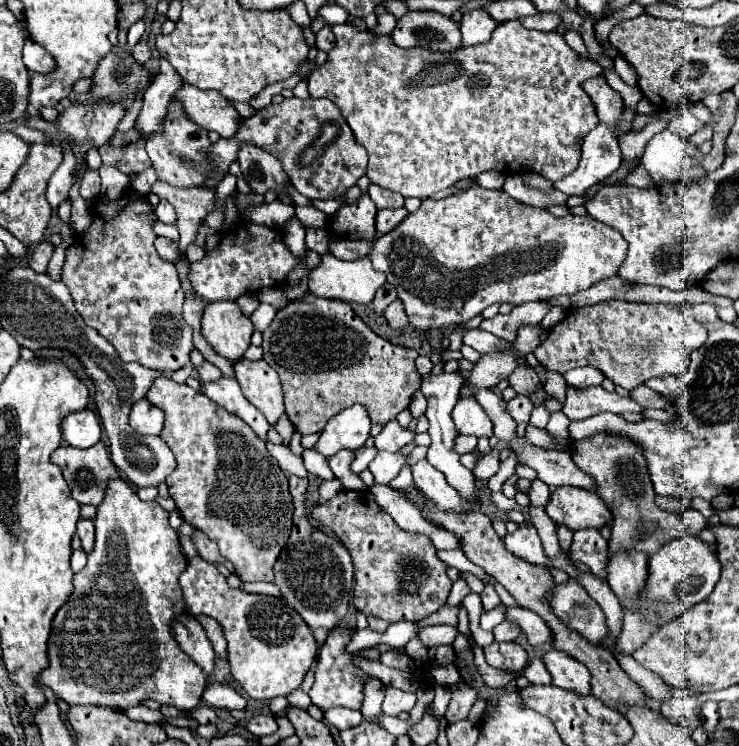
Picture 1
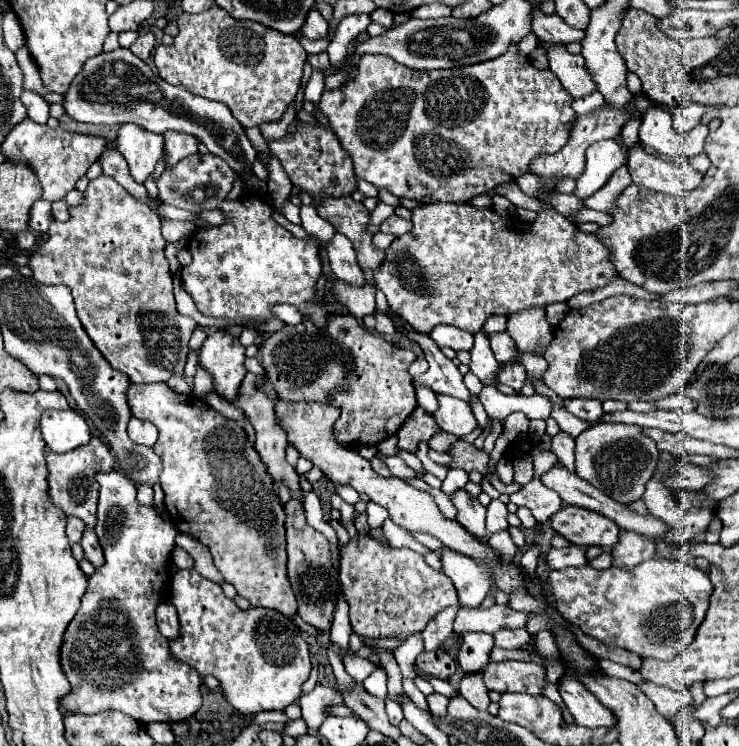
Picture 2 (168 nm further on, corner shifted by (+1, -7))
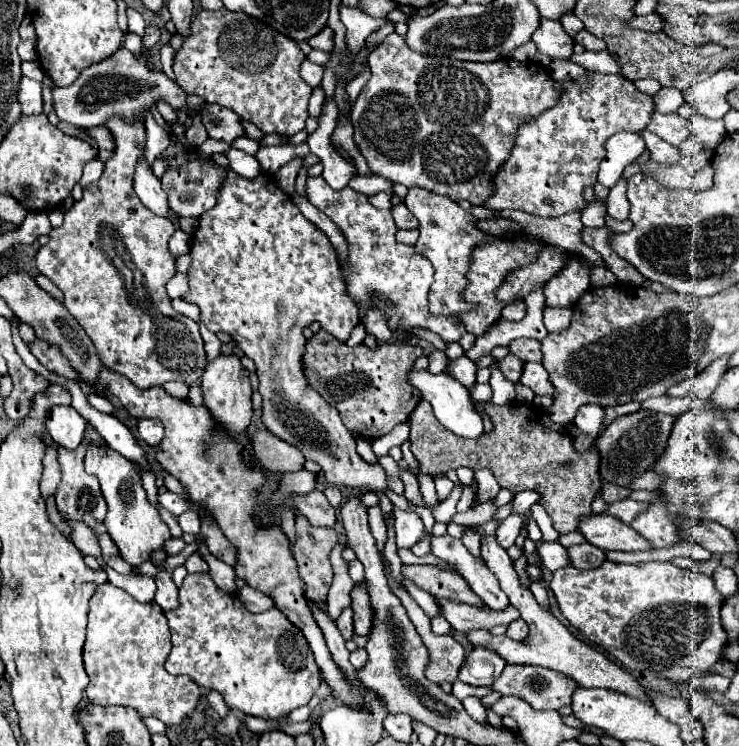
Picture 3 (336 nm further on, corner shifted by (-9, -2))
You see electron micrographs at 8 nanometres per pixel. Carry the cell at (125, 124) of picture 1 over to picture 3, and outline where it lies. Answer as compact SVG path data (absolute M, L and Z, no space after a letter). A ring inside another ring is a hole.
M90 161L90 163L86 163L84 175L82 175L82 179L80 179L80 185L86 187L86 185L94 183L94 181L102 175L102 171L104 171L104 163L102 163L102 161Z

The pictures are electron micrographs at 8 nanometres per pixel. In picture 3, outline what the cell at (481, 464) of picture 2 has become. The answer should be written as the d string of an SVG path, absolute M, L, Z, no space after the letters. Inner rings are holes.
M420 401L410 415L410 451L418 461L418 471L436 477L458 467L470 467L472 471L488 467L502 489L508 489L510 493L526 489L536 491L540 495L538 505L546 509L560 535L576 531L580 521L592 515L592 501L602 489L598 447L590 445L586 453L578 453L568 429L554 423L550 413L534 403L512 401L498 407L488 401L482 403L482 413L490 417L494 429L480 439L464 439L442 427L434 417L430 403Z

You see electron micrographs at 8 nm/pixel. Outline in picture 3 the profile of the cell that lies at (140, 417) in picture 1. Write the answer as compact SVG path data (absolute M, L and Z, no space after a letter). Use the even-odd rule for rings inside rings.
M140 419L138 431L140 431L140 437L144 439L144 443L152 445L152 447L158 447L160 441L164 439L164 425L154 419Z

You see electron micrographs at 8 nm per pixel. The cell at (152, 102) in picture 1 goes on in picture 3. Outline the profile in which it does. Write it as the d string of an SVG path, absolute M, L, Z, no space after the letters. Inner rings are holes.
M144 159L138 163L138 171L134 175L134 189L140 201L156 215L160 217L172 217L172 211L168 207L168 197L160 187L160 179L154 177L152 169L146 165Z

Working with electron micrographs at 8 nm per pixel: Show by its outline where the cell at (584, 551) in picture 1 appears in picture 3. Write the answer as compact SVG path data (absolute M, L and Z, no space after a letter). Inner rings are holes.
M538 541L536 543L536 553L540 557L540 563L544 569L548 571L556 571L560 567L568 565L568 553L560 543L546 543L546 541Z

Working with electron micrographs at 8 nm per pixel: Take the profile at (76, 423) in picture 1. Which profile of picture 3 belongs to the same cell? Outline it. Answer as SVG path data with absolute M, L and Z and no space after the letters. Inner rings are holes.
M56 405L50 409L50 415L46 419L46 429L54 443L66 449L76 449L82 443L86 427L88 427L86 419L78 415L74 407Z

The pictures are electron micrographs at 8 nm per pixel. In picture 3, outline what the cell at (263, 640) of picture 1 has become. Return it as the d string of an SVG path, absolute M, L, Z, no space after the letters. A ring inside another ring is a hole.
M208 573L186 575L180 585L178 603L180 605L174 611L164 613L172 633L172 651L166 659L166 671L170 675L188 675L198 687L222 693L228 709L272 721L286 717L290 711L312 699L320 685L318 665L314 663L314 655L310 655L302 631L298 631L298 627L294 627L278 609L260 615L250 613L236 595L220 591Z

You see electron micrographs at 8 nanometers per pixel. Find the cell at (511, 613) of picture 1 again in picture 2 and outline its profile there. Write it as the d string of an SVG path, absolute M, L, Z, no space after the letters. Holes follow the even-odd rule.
M494 604L492 608L480 610L480 608L460 608L454 620L454 632L464 634L464 632L488 632L496 634L498 630L516 630L516 628L526 628L528 624L528 614L526 612L516 612L506 606Z

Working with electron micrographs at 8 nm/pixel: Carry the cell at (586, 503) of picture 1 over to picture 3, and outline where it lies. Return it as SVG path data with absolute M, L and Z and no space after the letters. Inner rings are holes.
M606 513L590 515L580 523L580 531L588 543L600 547L602 551L650 551L654 549L640 533L630 525L614 519Z

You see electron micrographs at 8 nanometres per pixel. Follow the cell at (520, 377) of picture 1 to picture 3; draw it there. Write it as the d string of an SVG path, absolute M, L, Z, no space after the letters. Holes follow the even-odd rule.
M506 355L502 361L498 361L498 369L502 371L502 375L512 381L512 383L518 383L520 381L520 375L522 375L522 367L524 363L516 357L516 355Z

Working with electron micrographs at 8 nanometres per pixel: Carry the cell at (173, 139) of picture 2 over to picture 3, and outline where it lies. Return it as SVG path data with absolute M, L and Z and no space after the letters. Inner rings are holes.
M208 139L204 145L200 145L200 151L204 151L206 155L214 155L214 153L226 153L230 149L230 145L222 143L222 141L214 141L214 139Z

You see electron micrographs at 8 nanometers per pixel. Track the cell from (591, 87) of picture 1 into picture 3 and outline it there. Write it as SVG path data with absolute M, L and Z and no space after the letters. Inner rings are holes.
M540 19L540 27L534 31L532 41L536 43L538 51L544 55L550 55L554 59L570 59L572 57L574 41L562 29L560 21Z

